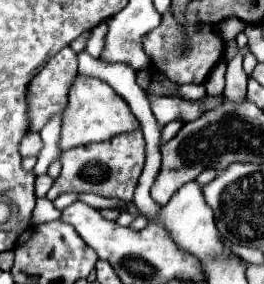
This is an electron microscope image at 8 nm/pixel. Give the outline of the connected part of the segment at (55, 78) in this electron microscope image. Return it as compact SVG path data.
M68 46L54 55L30 81L30 131L39 132L50 121L50 117L66 107L68 89L77 73L77 54Z

